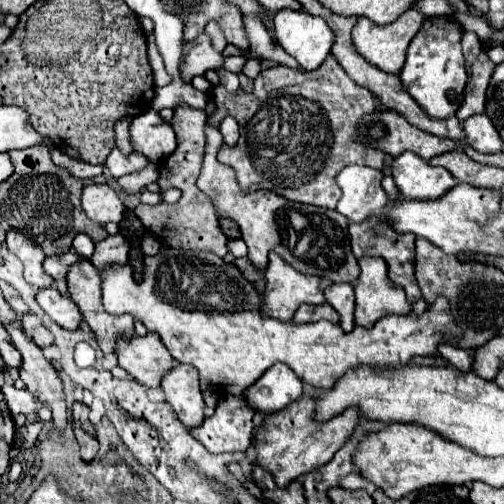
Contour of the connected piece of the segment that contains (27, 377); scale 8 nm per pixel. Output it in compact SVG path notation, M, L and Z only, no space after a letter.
M6 326L8 334L12 336L14 346L22 352L22 370L20 378L26 384L26 390L40 402L48 404L52 410L52 422L56 426L64 428L54 428L56 432L64 432L68 426L68 410L66 410L66 400L64 400L64 390L62 390L62 380L58 374L52 370L50 362L44 358L42 350L26 338L26 334L20 328Z

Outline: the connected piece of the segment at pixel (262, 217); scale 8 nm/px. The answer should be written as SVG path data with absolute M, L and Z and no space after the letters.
M206 122L206 150L198 188L212 200L220 216L230 218L240 226L242 240L248 246L248 260L252 262L252 266L256 270L264 270L268 266L268 252L274 250L282 260L286 260L290 266L294 266L306 276L326 278L334 284L352 284L360 274L360 266L350 250L348 220L336 210L290 202L270 190L244 194L236 182L234 170L216 160L220 146L222 140L218 130Z

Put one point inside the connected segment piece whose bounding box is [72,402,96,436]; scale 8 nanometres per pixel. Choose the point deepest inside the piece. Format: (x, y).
(80, 411)

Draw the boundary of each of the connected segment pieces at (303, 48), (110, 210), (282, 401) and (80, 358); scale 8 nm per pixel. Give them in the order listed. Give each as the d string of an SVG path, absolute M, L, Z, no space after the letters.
M278 10L272 24L278 44L298 60L304 70L316 70L330 54L334 32L320 16L304 10Z
M90 184L82 190L82 208L86 216L98 224L120 222L124 214L124 204L120 192L108 184Z
M278 362L244 392L244 398L254 410L272 414L298 400L302 386L302 380L290 370L290 366Z
M80 342L76 347L76 364L80 367L88 367L96 360L94 349L86 342Z

